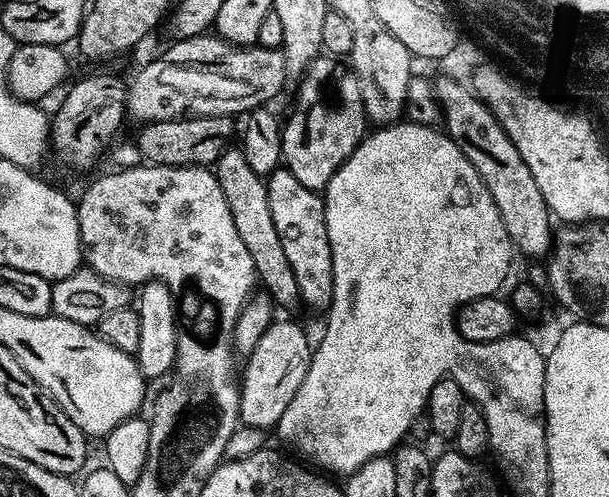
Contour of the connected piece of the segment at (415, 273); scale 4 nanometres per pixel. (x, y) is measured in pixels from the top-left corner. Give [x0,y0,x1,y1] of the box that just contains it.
[274,121,514,477]

